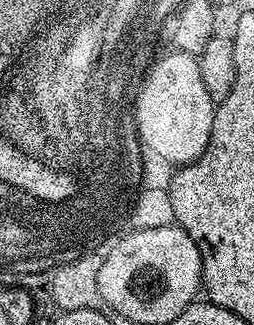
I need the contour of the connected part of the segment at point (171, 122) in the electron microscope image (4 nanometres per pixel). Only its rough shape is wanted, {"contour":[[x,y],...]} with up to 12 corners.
{"contour":[[156,58],[133,104],[142,146],[196,163],[197,59]]}

